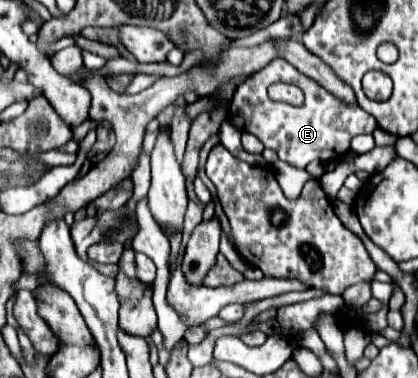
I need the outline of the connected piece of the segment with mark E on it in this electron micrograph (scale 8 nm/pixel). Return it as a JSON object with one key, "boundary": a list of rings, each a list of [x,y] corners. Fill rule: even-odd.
{"boundary":[[[279,58],[273,60],[269,66],[253,74],[247,82],[243,82],[229,108],[229,122],[243,132],[255,134],[265,148],[271,148],[277,152],[279,160],[289,162],[297,168],[305,168],[311,160],[329,162],[337,160],[337,156],[345,156],[349,150],[349,142],[357,134],[371,134],[377,128],[375,118],[371,114],[363,112],[359,106],[347,106],[345,102],[339,102],[327,94],[325,88],[321,88],[317,82],[311,82],[311,78],[299,74],[287,60]],[[275,82],[287,82],[295,84],[305,92],[305,106],[295,108],[283,102],[275,102],[267,96],[267,88]]]}

